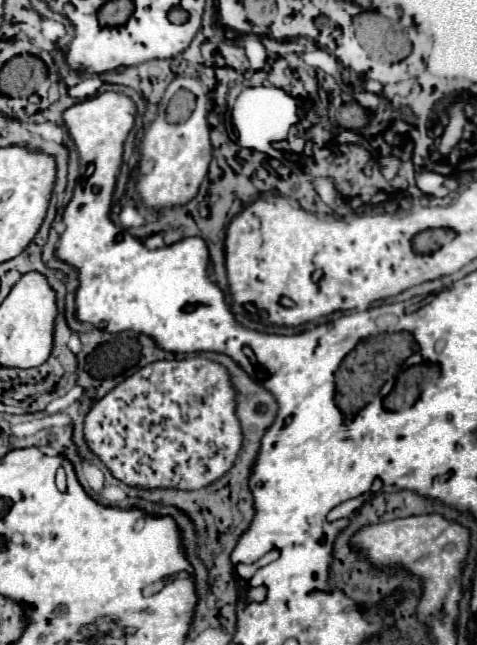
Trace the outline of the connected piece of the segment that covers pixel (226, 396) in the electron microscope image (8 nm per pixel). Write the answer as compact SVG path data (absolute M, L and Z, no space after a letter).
M200 356L148 364L90 408L84 418L84 440L110 474L126 486L200 490L224 476L236 460L238 448L242 448L242 428L238 428L238 418L234 416L230 374L220 364Z

